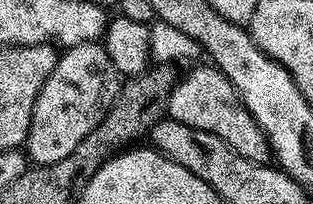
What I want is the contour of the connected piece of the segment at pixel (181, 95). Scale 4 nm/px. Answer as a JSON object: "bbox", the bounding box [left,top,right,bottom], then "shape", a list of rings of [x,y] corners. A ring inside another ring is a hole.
{"bbox":[167,69,269,164],"shape":[[[195,69],[187,78],[176,80],[171,89],[167,104],[167,117],[177,123],[185,123],[185,127],[197,127],[197,131],[209,131],[209,135],[217,135],[237,155],[245,155],[253,163],[268,164],[269,142],[261,127],[253,119],[253,115],[243,106],[243,102],[235,96],[233,83],[218,69]]]}

